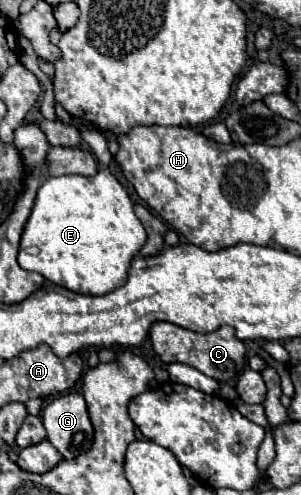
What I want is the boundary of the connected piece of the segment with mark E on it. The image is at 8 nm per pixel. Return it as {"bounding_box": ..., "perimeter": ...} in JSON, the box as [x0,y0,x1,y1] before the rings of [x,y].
{"bounding_box":[18,129,146,294],"perimeter":[[[84,129],[81,131],[81,137],[91,148],[92,153],[96,155],[99,162],[98,174],[88,178],[88,176],[52,176],[52,178],[46,178],[42,182],[42,186],[38,188],[38,194],[36,194],[36,200],[34,200],[34,206],[32,206],[32,212],[26,220],[26,226],[24,226],[24,232],[22,232],[22,240],[20,240],[20,250],[18,250],[18,264],[28,270],[28,272],[38,272],[42,274],[46,280],[70,290],[70,292],[76,292],[76,294],[108,294],[110,290],[116,290],[118,286],[122,286],[126,282],[126,274],[128,274],[128,268],[130,268],[130,260],[140,252],[140,248],[146,244],[146,230],[142,226],[142,222],[136,218],[134,214],[134,206],[132,206],[132,200],[128,196],[128,192],[122,188],[122,184],[110,174],[109,164],[111,163],[113,156],[109,152],[107,147],[107,139],[96,130]]]}

